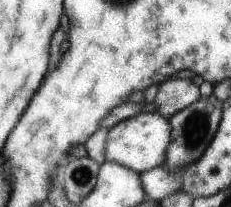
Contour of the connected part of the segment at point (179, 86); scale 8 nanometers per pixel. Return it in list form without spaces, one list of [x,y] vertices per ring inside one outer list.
[[[169,77],[157,85],[157,92],[152,102],[156,112],[170,119],[177,111],[194,103],[199,97],[198,86],[191,80]]]

